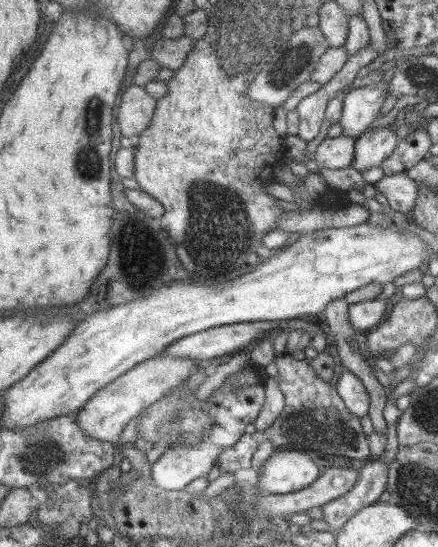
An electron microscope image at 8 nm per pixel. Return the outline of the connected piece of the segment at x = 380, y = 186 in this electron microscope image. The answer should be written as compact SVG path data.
M396 172L394 175L383 175L373 184L376 193L381 193L392 211L407 212L415 206L417 183L407 178L407 173Z

